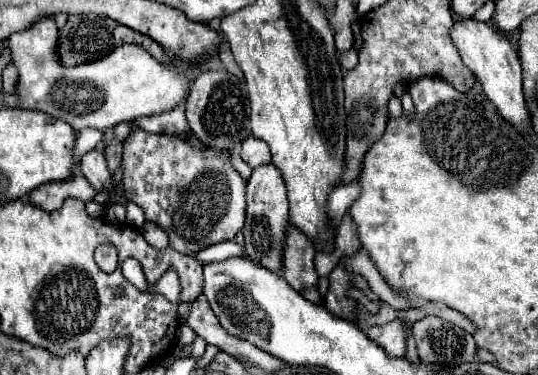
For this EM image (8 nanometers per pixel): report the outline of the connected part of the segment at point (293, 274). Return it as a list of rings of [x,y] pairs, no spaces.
[[[294,225],[288,229],[286,235],[286,253],[284,253],[284,269],[278,273],[282,275],[300,295],[304,295],[312,303],[322,303],[318,293],[318,275],[314,271],[314,255],[316,249],[312,243],[302,235]]]

